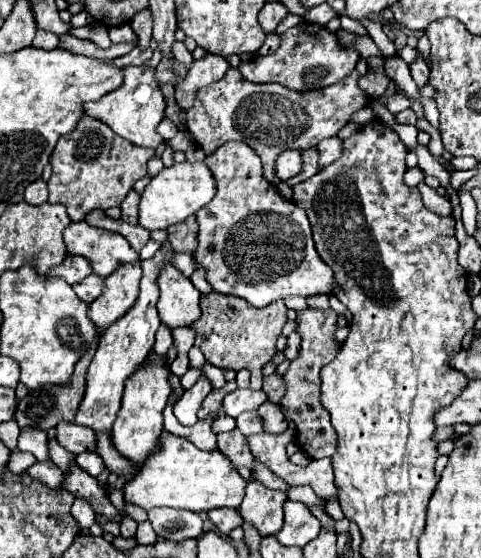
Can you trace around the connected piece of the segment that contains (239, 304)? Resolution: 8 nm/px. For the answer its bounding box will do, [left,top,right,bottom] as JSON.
[192,292,288,388]

